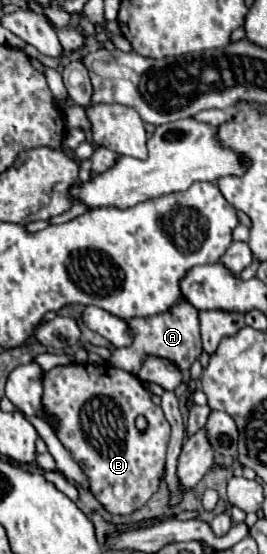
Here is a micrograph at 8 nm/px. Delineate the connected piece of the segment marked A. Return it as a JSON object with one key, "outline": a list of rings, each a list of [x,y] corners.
{"outline":[[[180,302],[174,308],[166,310],[164,314],[156,314],[152,318],[132,318],[128,320],[128,324],[134,330],[134,342],[128,348],[112,350],[108,360],[110,366],[116,366],[130,374],[138,374],[146,356],[158,356],[158,358],[172,360],[180,370],[188,370],[192,362],[202,354],[200,318],[198,318],[198,310],[190,302]]]}

